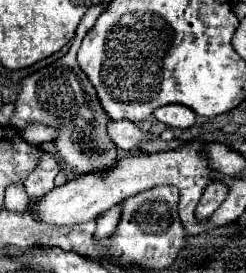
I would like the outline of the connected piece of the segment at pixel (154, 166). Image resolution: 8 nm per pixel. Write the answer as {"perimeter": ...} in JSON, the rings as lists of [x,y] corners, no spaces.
{"perimeter":[[[188,143],[180,147],[178,151],[164,151],[156,155],[140,155],[140,157],[124,157],[116,169],[110,169],[108,173],[92,173],[88,177],[78,177],[68,181],[62,187],[54,187],[44,197],[36,199],[32,205],[32,217],[46,225],[56,227],[70,227],[70,225],[82,225],[96,217],[96,213],[102,213],[102,209],[110,209],[112,205],[142,193],[146,189],[152,189],[158,185],[172,184],[180,189],[180,203],[178,213],[182,227],[188,231],[188,235],[194,235],[198,231],[198,221],[194,219],[194,209],[198,205],[198,199],[208,185],[208,181],[224,179],[218,173],[210,171],[206,167],[206,161],[200,157],[200,143]]]}

